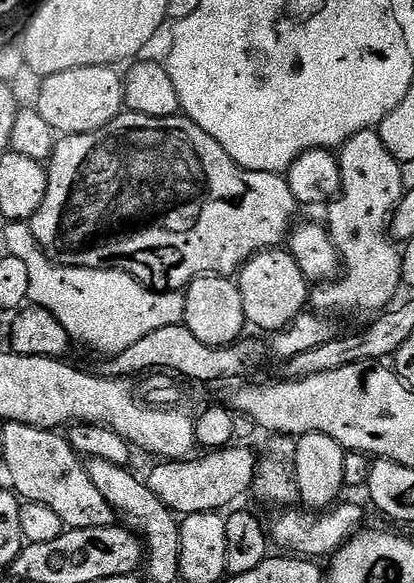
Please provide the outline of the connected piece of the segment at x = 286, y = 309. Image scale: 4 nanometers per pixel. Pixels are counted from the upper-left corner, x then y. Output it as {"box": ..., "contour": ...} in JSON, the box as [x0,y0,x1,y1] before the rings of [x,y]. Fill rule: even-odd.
{"box":[236,248,311,332],"contour":[[[285,248],[264,250],[262,254],[255,255],[241,267],[236,284],[243,296],[246,323],[268,332],[291,325],[311,302],[311,283]]]}

